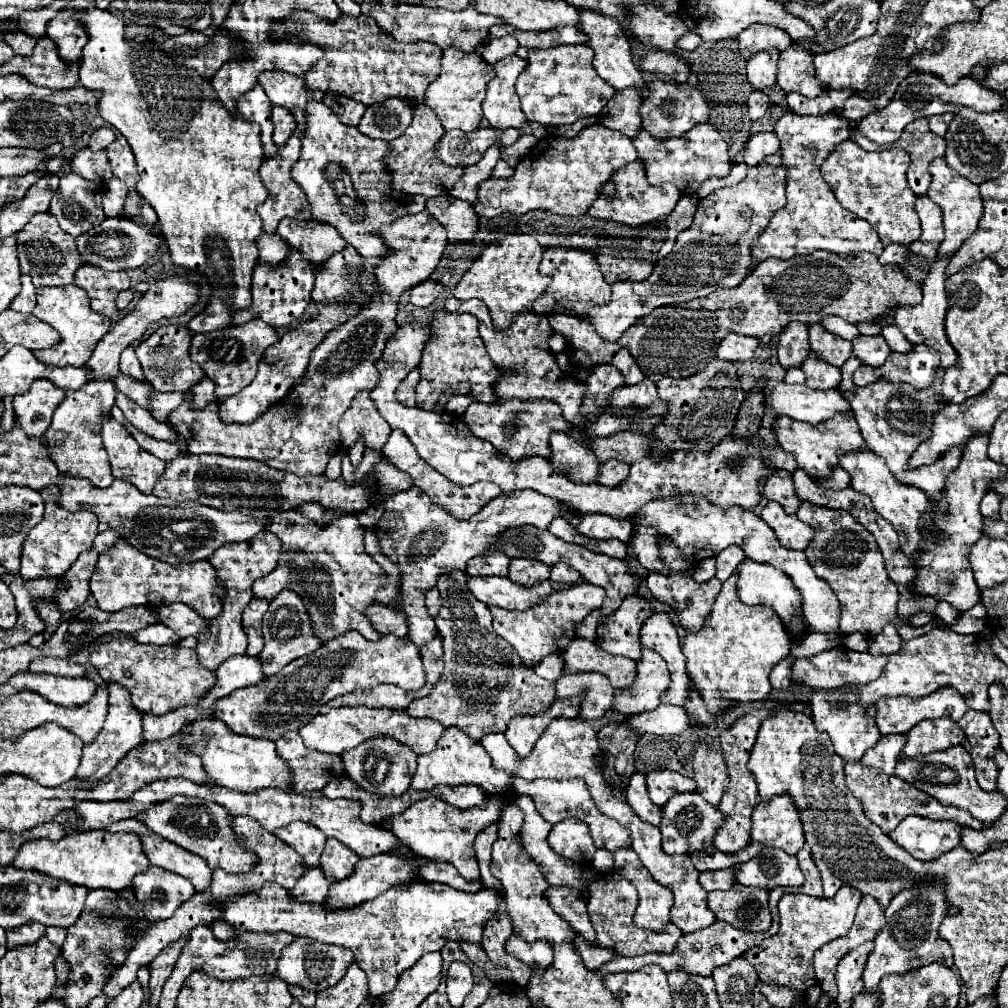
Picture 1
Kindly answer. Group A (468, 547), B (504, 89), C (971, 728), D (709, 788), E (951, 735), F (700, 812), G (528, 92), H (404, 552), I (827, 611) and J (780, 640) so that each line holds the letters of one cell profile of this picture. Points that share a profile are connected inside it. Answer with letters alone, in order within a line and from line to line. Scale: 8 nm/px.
A H
B
C
D
E
F
G
I
J

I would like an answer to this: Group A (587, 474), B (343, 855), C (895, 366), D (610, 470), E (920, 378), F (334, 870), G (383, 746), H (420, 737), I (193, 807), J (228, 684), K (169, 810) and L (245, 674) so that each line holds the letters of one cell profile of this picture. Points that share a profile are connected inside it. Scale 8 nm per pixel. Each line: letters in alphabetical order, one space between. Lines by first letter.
A
B F
C E
D
G
H
I K
J L

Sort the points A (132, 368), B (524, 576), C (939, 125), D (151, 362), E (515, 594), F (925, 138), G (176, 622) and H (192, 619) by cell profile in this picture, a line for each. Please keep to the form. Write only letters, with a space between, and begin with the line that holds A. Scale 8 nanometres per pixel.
A
B
C
D
E
F
G H

